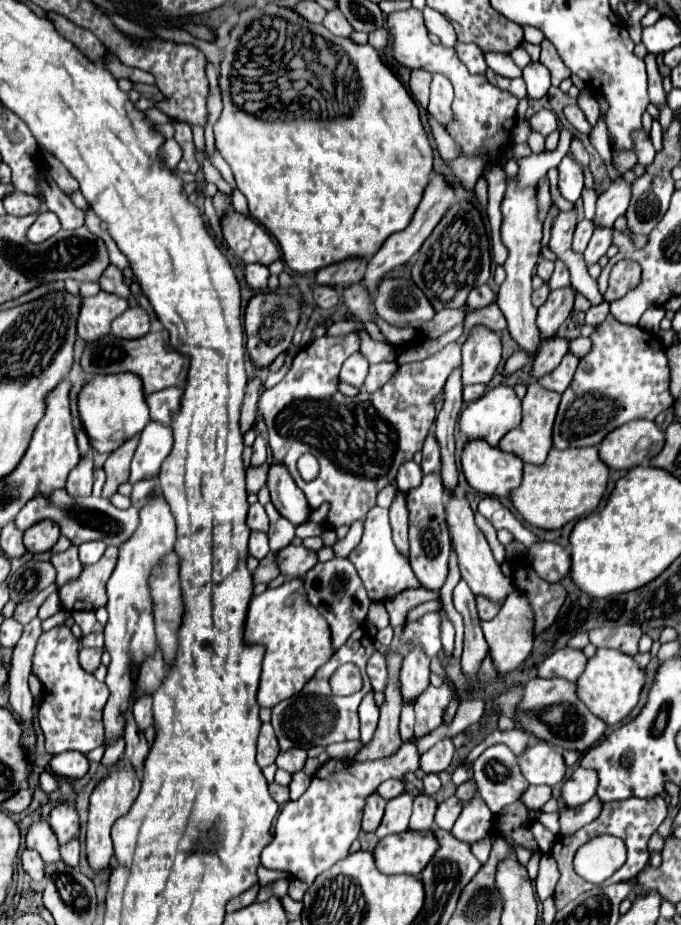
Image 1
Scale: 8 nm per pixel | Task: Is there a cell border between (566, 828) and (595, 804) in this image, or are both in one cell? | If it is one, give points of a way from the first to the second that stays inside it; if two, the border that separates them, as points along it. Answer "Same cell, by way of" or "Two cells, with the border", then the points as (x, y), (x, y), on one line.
Same cell, by way of (581, 818)

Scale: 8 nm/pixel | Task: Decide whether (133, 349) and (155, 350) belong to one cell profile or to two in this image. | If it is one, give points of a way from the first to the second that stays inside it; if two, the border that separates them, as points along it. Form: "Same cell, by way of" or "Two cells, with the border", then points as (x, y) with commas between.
Same cell, by way of (144, 351)

